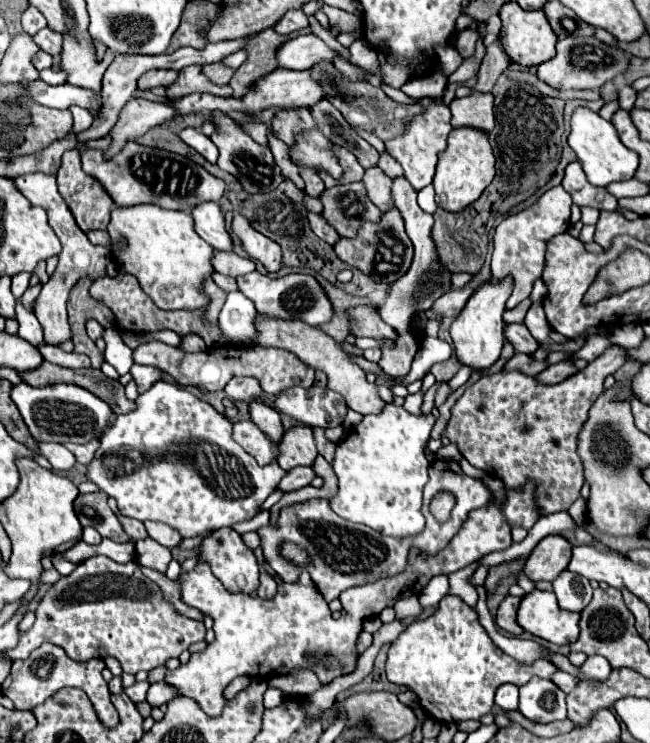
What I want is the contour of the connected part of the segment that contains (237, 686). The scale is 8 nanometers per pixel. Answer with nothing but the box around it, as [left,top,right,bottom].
[224,677,250,699]

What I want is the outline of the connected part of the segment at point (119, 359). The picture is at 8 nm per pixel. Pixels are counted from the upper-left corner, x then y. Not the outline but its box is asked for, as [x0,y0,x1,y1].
[104,333,134,375]

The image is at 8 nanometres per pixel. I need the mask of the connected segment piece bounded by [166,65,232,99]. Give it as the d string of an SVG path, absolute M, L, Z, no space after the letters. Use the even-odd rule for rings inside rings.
M190 65L190 67L182 69L178 81L174 81L168 87L166 97L174 99L174 97L182 97L182 95L186 95L190 91L206 91L206 93L218 93L218 95L232 95L232 89L228 85L218 87L208 77L204 77L202 71L200 71L200 65Z

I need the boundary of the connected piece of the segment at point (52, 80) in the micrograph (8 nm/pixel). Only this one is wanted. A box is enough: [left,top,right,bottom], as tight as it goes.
[40,61,66,85]

